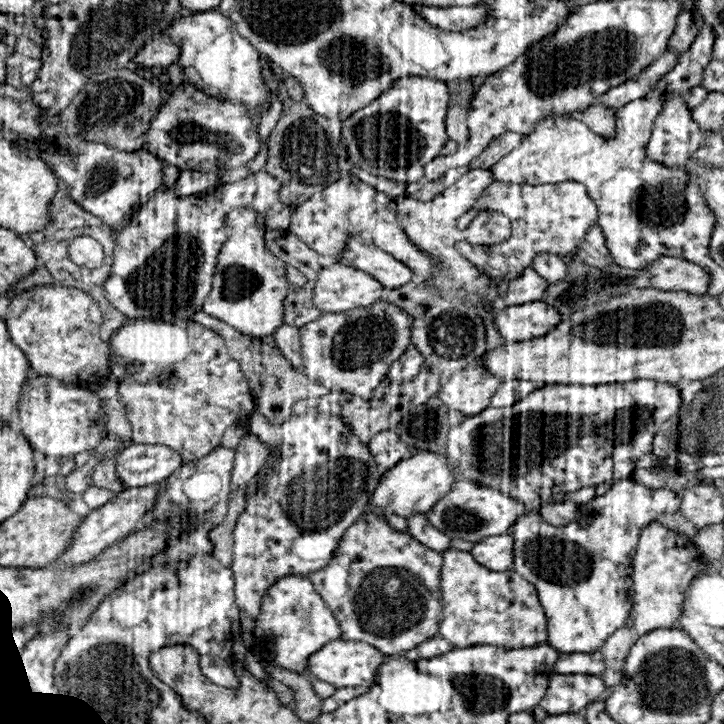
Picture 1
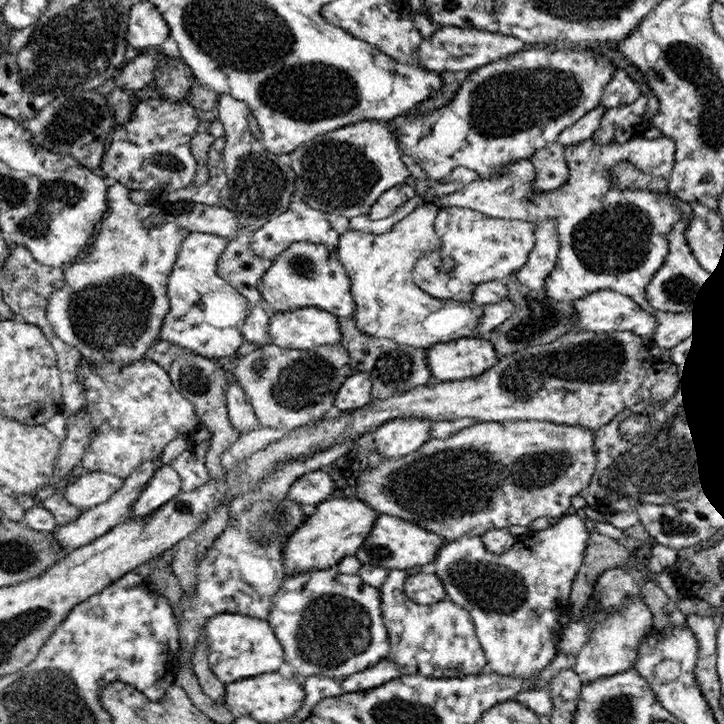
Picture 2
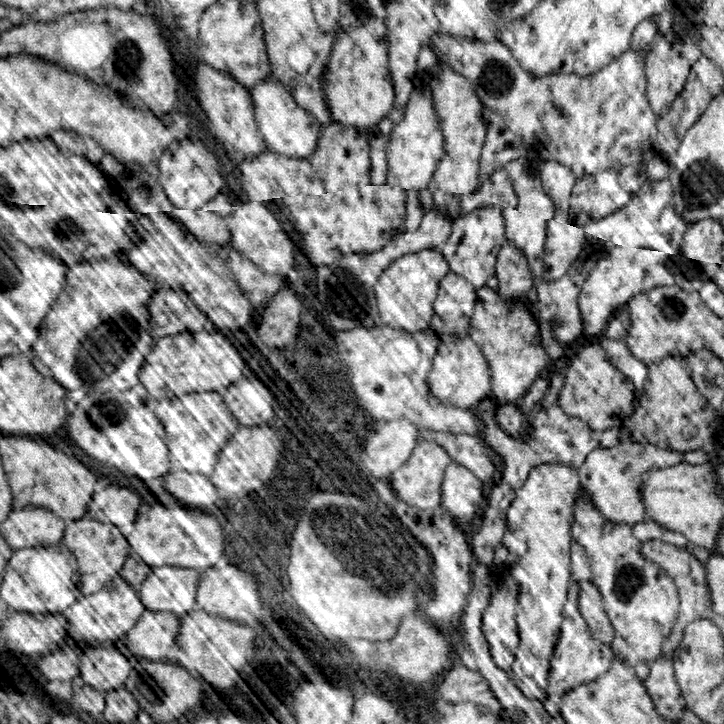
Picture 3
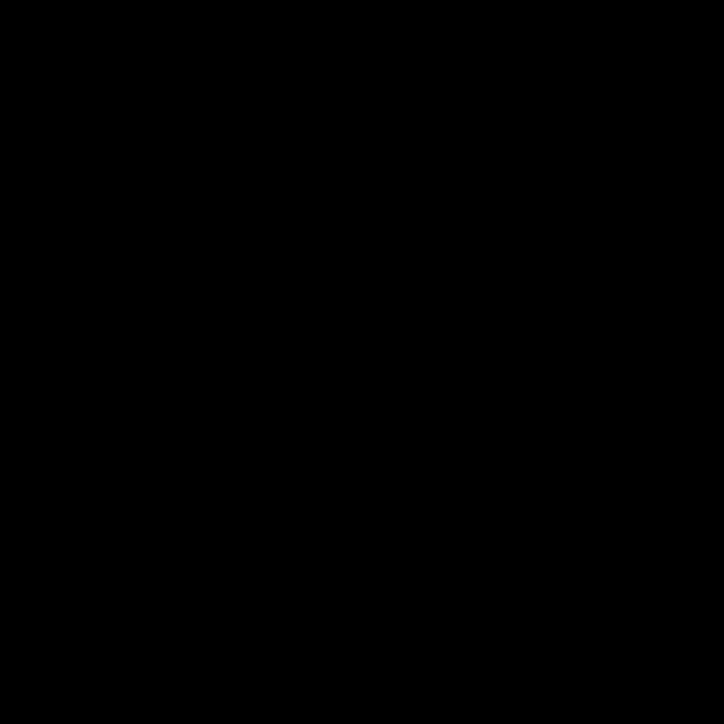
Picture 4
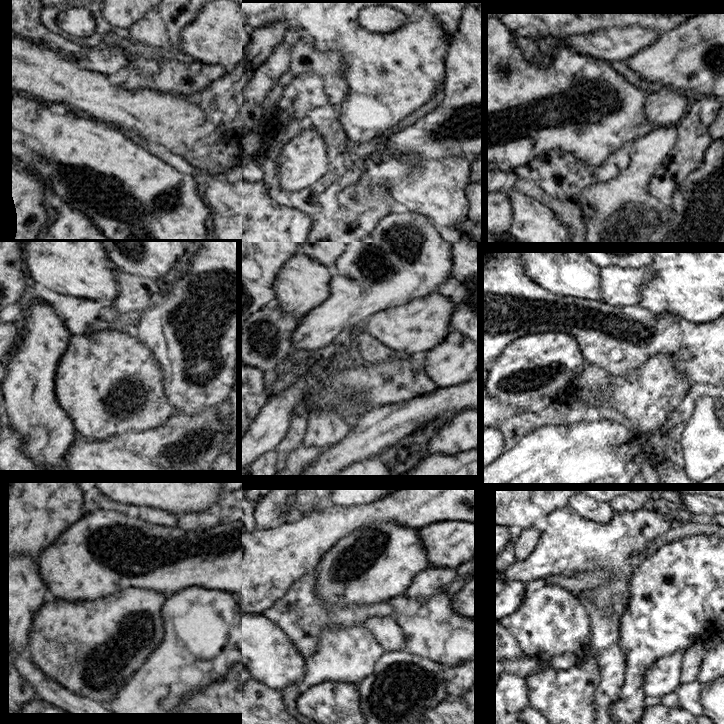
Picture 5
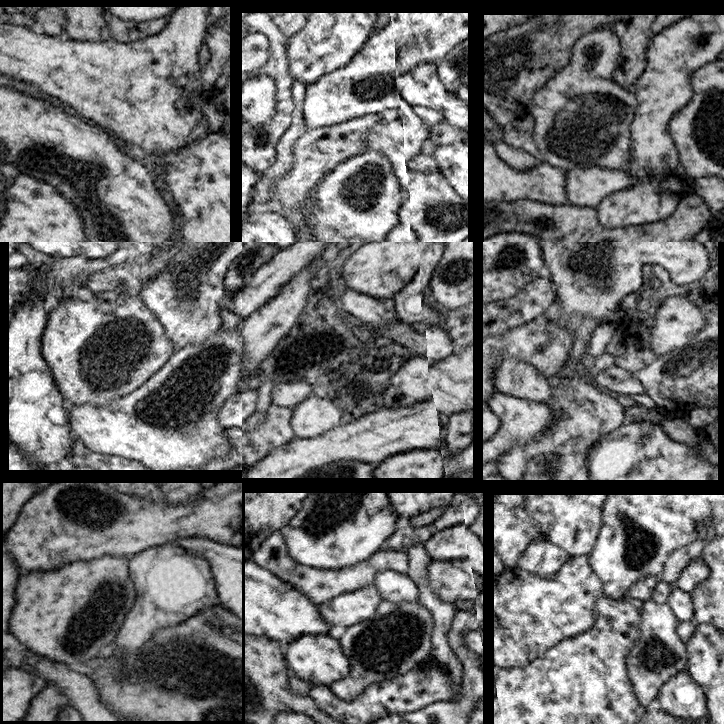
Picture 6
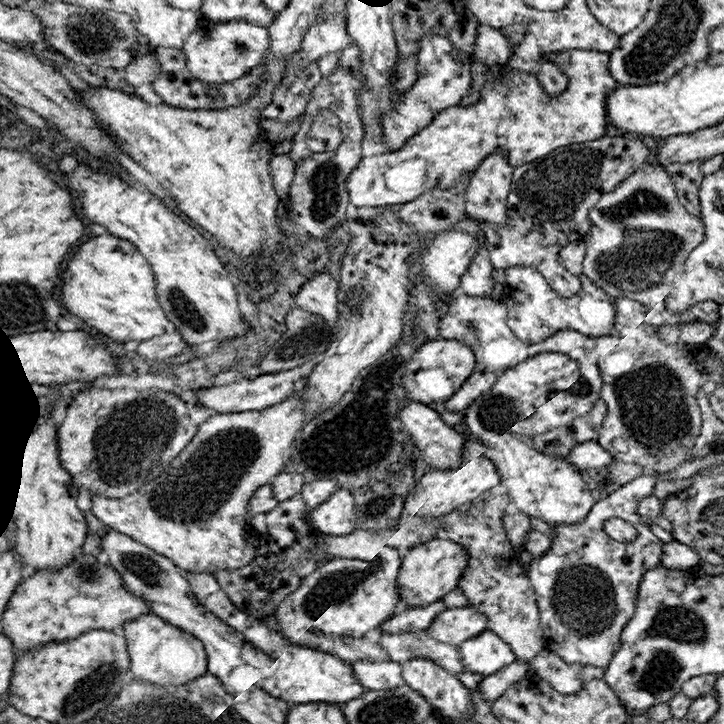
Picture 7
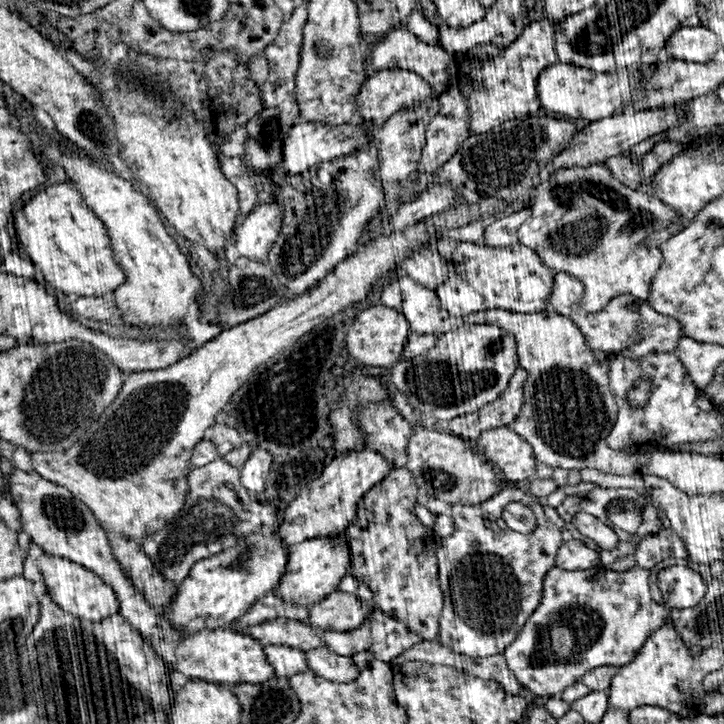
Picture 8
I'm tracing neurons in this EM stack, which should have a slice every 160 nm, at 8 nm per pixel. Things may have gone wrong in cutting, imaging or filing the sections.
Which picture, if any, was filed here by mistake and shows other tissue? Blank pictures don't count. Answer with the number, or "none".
3

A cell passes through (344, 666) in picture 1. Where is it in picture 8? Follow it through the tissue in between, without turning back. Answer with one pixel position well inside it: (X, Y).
(203, 712)

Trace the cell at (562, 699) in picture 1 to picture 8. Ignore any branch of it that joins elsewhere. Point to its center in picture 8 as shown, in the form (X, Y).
(597, 618)

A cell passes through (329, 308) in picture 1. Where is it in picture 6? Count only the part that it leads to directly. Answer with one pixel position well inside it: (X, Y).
(383, 267)

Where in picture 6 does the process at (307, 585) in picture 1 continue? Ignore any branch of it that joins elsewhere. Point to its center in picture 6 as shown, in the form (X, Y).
(351, 609)

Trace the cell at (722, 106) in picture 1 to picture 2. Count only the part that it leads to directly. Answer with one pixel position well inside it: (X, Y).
(615, 241)

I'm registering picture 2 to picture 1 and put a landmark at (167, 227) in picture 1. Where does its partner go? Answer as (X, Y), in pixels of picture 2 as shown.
(119, 254)

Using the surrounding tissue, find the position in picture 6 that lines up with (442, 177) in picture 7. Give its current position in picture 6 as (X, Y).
(367, 93)

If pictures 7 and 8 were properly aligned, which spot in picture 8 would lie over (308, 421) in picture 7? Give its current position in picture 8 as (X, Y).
(242, 378)

